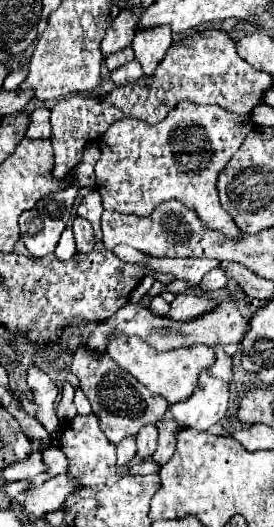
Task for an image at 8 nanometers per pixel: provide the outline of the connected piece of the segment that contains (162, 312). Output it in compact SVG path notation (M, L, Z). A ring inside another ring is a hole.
M160 295L153 298L150 302L149 310L156 316L166 316L169 309L170 304L167 303Z

